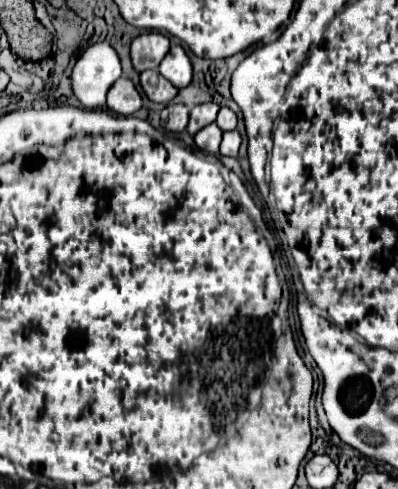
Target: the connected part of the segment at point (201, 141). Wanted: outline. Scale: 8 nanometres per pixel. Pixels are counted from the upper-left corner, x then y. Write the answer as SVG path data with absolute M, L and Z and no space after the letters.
M216 123L200 129L196 135L194 135L194 141L196 145L206 151L206 153L212 153L212 155L218 155L218 145L220 145L220 139L222 139L222 131Z

